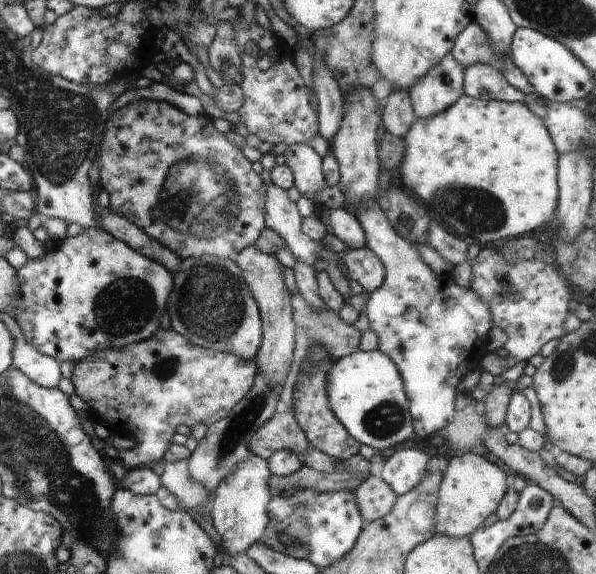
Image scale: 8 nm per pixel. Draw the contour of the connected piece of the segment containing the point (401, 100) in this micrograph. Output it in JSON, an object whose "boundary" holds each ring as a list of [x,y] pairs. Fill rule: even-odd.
{"boundary":[[[393,90],[384,100],[382,107],[382,121],[386,132],[403,138],[417,120],[408,91]]]}

